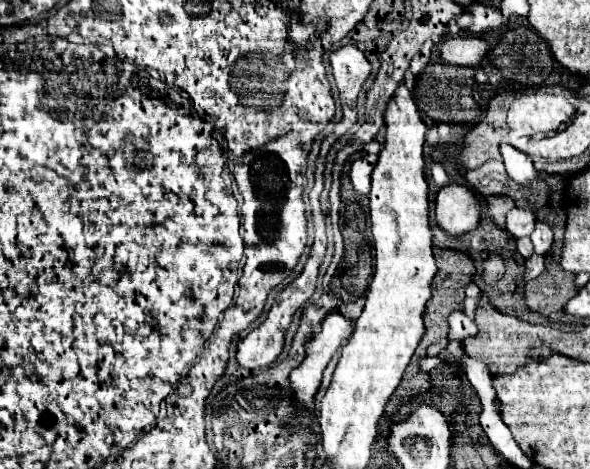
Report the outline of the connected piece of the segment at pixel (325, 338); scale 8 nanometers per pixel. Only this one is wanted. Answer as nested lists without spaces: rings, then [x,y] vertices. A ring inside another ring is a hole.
[[[333,312],[333,314],[329,314],[329,316],[323,320],[321,330],[313,336],[313,340],[307,342],[307,346],[305,346],[305,348],[307,348],[305,360],[301,362],[299,368],[295,368],[295,370],[291,372],[291,388],[293,388],[293,392],[295,392],[295,398],[301,400],[301,404],[305,404],[307,408],[313,408],[313,404],[315,404],[315,394],[317,394],[319,388],[321,388],[323,374],[335,366],[335,362],[337,362],[337,352],[339,352],[343,340],[347,340],[347,338],[351,336],[351,332],[353,332],[353,322],[347,320],[347,318],[345,318],[343,314],[339,314],[339,312]]]

